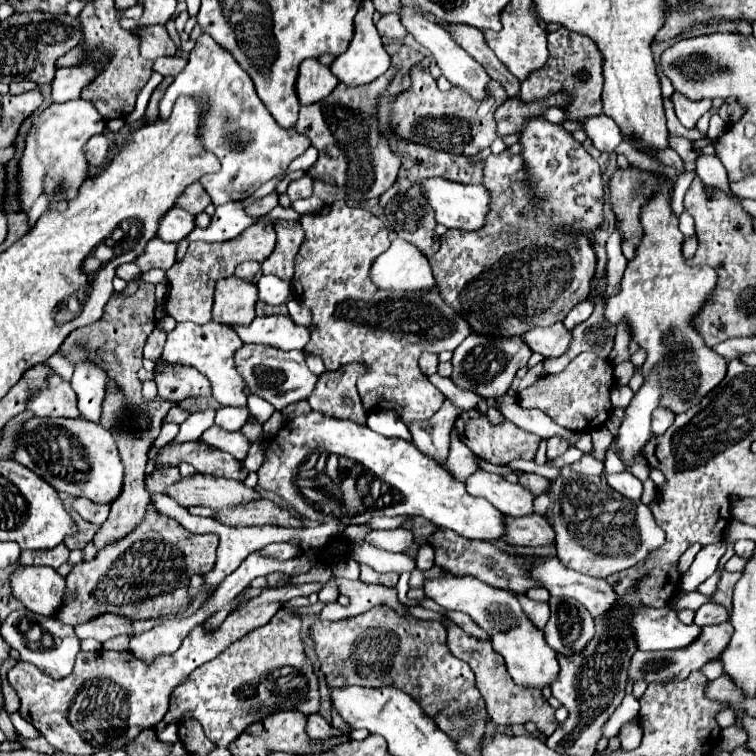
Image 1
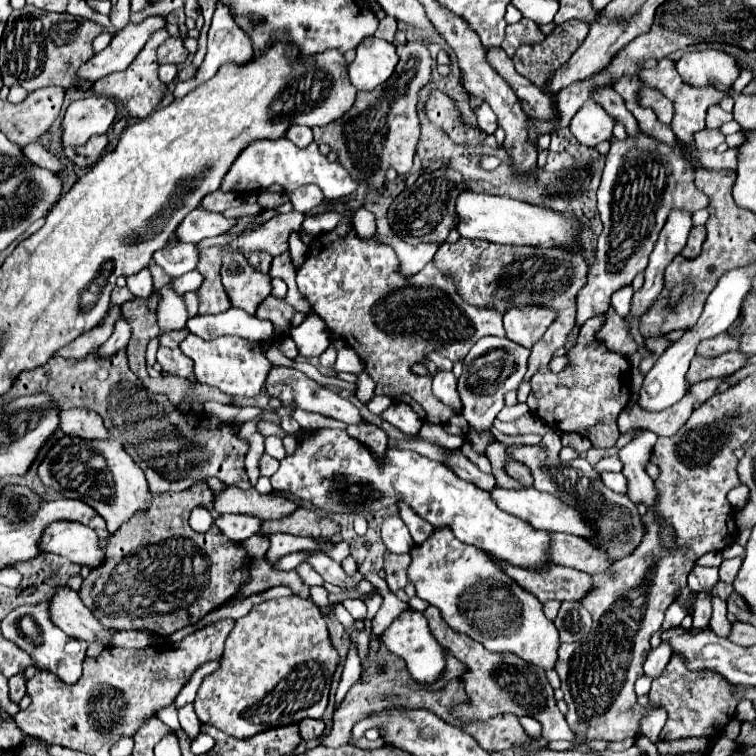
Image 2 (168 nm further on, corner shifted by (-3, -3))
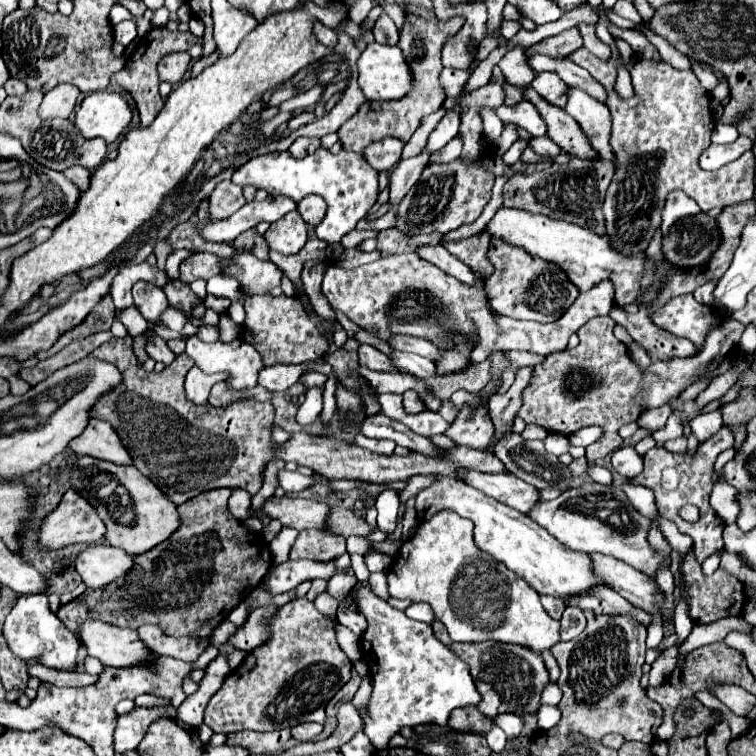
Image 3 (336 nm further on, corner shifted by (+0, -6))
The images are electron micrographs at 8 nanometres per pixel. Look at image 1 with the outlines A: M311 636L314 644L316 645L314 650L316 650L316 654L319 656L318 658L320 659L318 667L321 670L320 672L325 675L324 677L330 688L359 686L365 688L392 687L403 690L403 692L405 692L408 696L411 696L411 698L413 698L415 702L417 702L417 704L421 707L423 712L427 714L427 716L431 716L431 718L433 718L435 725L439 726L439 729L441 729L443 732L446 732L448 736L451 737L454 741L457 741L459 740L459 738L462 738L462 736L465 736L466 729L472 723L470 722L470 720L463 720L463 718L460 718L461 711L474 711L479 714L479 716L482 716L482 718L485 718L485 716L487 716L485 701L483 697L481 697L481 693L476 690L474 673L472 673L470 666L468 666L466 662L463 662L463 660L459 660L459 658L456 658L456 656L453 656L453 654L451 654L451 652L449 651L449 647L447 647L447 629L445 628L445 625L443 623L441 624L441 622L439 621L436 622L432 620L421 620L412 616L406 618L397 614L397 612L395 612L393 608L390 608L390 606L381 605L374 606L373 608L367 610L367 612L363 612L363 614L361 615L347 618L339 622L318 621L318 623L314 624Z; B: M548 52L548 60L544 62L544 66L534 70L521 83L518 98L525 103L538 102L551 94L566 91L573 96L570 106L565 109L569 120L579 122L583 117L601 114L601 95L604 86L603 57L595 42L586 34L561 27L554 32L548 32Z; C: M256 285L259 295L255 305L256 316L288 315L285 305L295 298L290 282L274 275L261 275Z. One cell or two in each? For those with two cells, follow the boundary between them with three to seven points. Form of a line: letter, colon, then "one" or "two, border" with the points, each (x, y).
A: one
B: one
C: two, border (259, 301), (265, 301), (270, 304), (285, 304)

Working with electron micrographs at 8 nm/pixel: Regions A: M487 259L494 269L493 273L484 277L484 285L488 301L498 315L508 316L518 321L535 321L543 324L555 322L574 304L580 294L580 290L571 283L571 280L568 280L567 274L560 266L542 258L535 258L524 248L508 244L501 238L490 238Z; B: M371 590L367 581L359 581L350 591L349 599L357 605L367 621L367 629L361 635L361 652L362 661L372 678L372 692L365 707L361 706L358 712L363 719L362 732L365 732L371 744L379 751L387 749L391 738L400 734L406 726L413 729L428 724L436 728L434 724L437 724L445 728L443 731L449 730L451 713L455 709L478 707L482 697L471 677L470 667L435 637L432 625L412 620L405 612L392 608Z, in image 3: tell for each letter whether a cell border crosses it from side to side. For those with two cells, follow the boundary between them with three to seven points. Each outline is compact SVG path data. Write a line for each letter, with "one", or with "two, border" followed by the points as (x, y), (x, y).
A: one
B: one

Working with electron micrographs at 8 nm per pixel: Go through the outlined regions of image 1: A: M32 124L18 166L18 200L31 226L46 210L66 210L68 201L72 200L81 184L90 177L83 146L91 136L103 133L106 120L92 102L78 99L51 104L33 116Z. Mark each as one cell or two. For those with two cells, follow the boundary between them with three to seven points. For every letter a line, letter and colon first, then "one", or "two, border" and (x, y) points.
A: one

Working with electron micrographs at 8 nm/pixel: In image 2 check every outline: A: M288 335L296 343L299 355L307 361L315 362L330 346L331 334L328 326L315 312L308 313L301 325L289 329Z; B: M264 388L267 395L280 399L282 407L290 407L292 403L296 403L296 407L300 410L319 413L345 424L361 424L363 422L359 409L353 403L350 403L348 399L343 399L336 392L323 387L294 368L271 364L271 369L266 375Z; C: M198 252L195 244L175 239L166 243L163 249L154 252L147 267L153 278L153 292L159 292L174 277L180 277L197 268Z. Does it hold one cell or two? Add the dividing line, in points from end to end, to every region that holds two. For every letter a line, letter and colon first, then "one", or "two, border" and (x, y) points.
A: one
B: one
C: two, border (152, 260), (162, 269), (171, 279)

